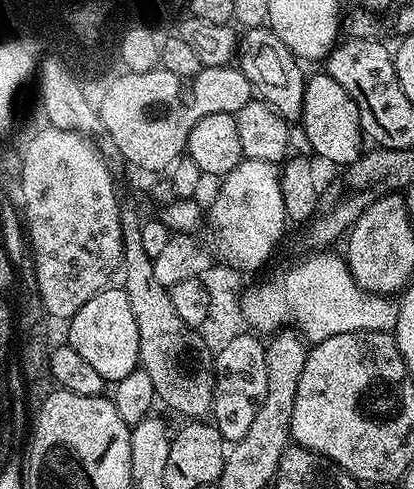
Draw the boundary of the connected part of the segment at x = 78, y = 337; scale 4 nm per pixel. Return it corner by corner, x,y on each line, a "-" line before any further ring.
110,286
95,293
67,321
67,343
107,382
127,378
141,363
139,329
124,287

